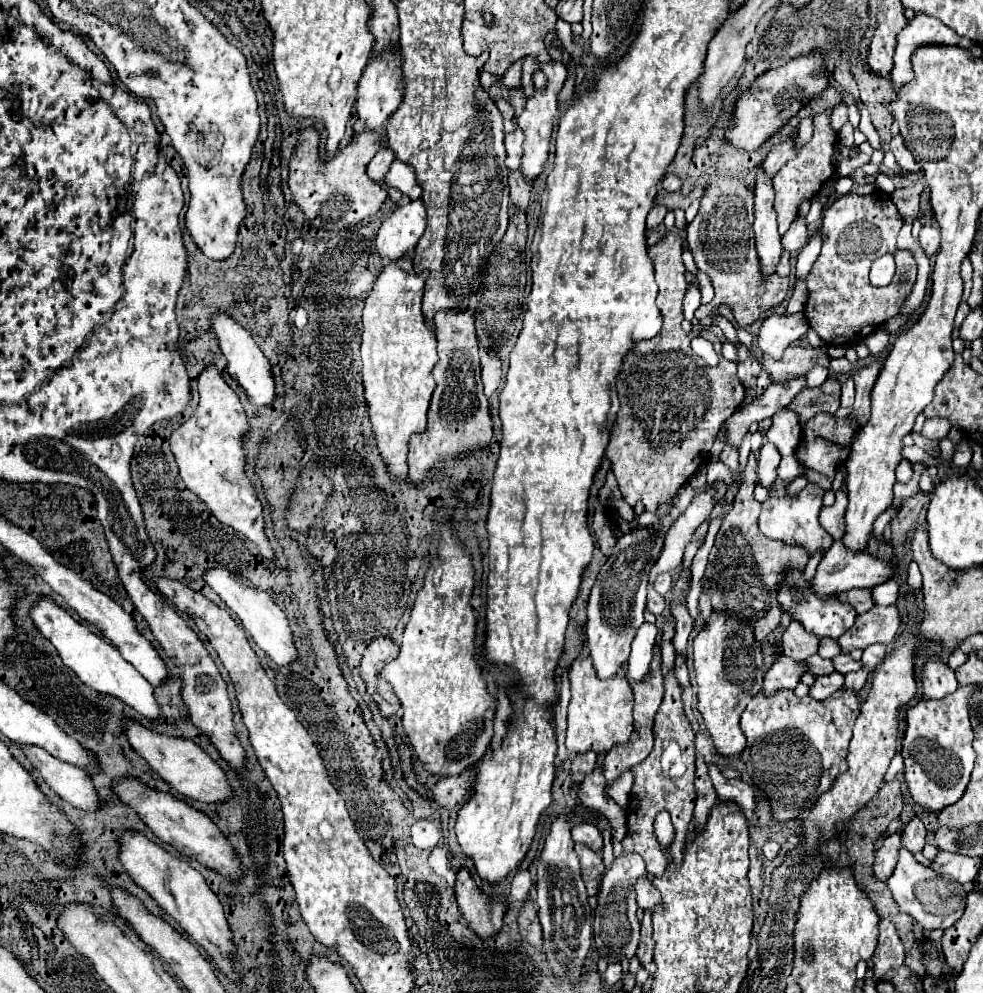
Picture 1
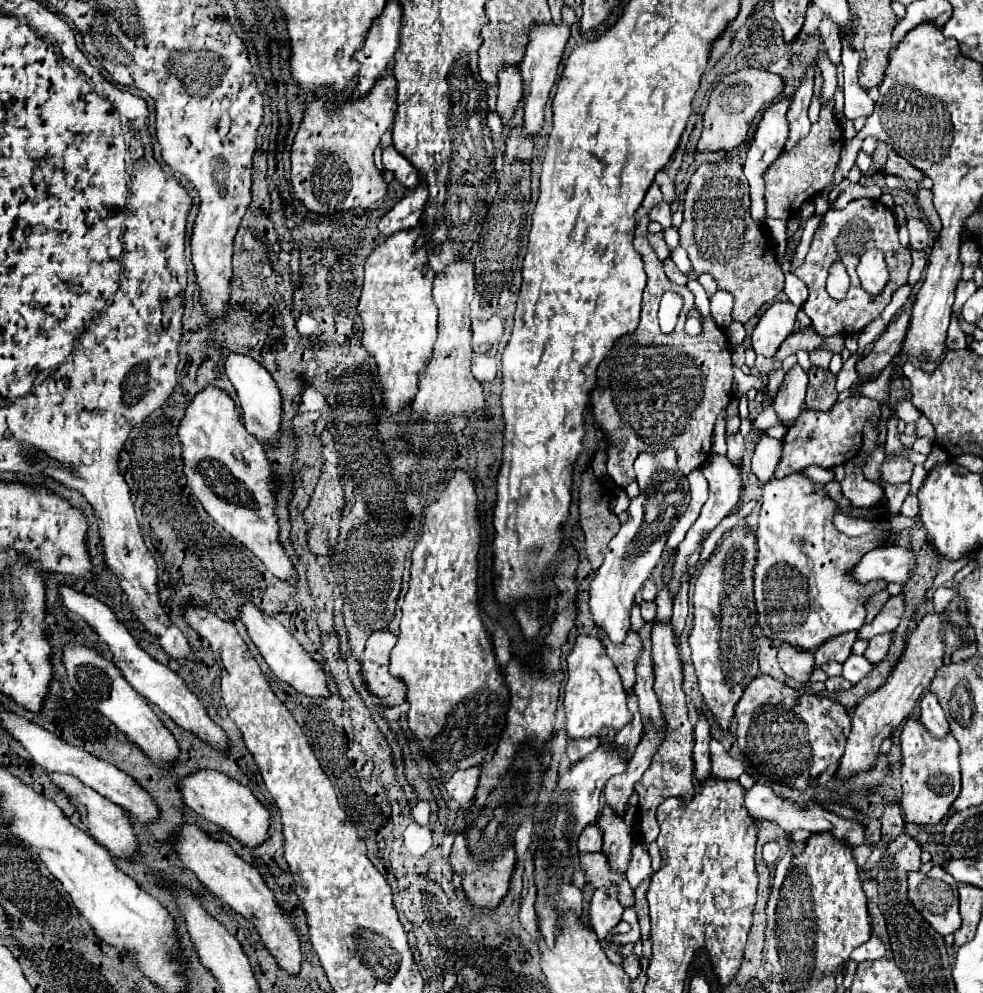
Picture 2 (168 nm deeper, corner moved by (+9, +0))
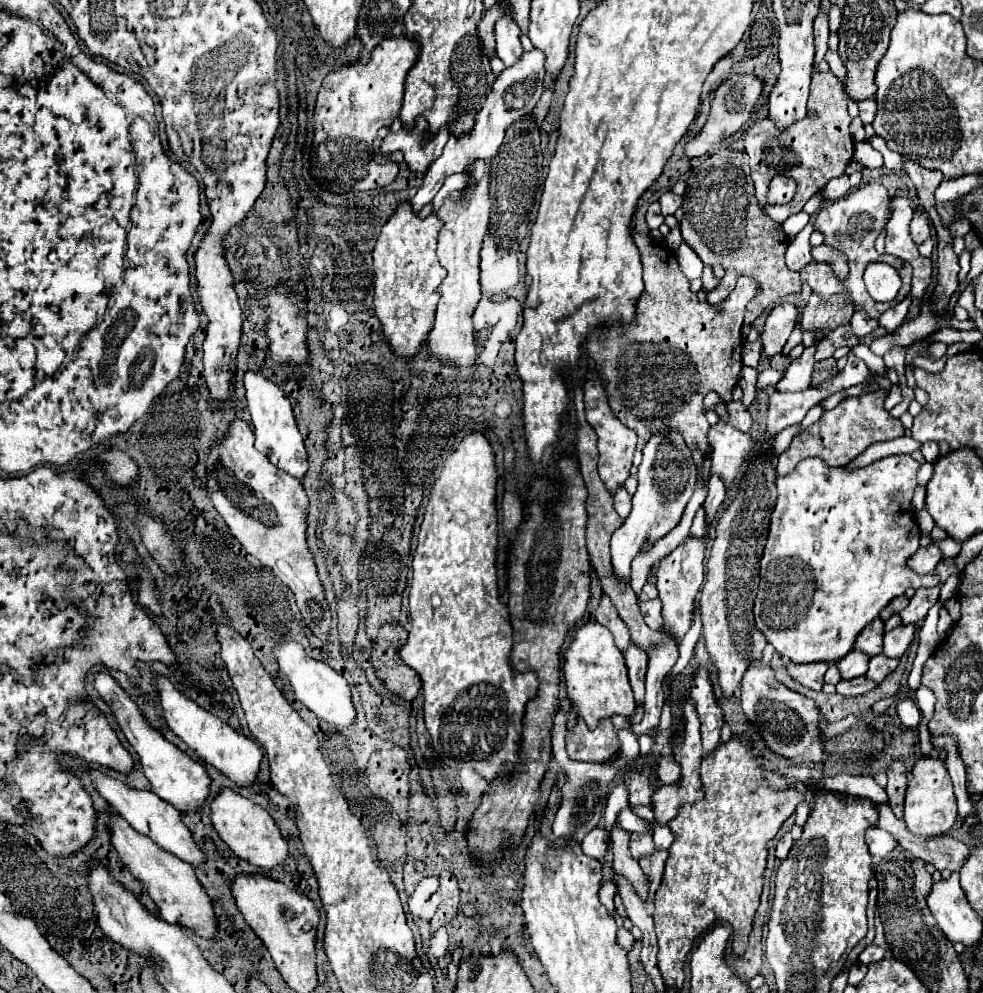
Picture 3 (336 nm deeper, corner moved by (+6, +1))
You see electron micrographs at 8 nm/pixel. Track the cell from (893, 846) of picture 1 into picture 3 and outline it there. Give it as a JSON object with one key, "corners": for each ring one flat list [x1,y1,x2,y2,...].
{"corners":[[894,760,888,766,888,798,890,798,890,808,896,816,902,814,904,810,904,792,906,792,906,762,904,760]]}

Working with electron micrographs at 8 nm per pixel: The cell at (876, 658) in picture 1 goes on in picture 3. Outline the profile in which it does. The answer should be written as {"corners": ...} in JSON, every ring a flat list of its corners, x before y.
{"corners":[[900,626,884,634,884,656,900,658,914,638,914,626]]}

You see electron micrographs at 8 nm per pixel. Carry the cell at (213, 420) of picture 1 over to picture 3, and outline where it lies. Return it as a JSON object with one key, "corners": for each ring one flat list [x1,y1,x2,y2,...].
{"corners":[[234,420,232,428,228,430,226,438,218,442,208,454,208,492,214,502,218,514,226,520,232,536,246,548,248,554,258,558,264,566,272,568,274,574,294,592,296,604,306,626,326,644,330,644,330,626,332,626,332,612,324,596,322,582,318,578,318,570,314,564,314,556,306,544,306,528,308,528,308,496,302,488,302,482,292,478,290,474,278,470,274,464,266,460,262,452,254,448,254,432,242,420]]}

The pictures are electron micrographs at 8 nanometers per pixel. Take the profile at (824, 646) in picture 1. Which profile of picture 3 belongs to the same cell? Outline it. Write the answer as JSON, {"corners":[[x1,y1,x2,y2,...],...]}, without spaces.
{"corners":[[876,618,874,622,870,622,870,626,866,626,858,640,856,640,856,648,864,650,870,656,876,656,882,652,882,636,884,636,884,620]]}

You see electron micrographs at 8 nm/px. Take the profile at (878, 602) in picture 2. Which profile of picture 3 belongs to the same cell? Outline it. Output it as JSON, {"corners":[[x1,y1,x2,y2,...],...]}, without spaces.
{"corners":[[900,596,900,598,894,598,882,612,880,612,880,618,882,620,888,620,892,614,898,614,900,610,904,610,908,606,908,598,906,596]]}

